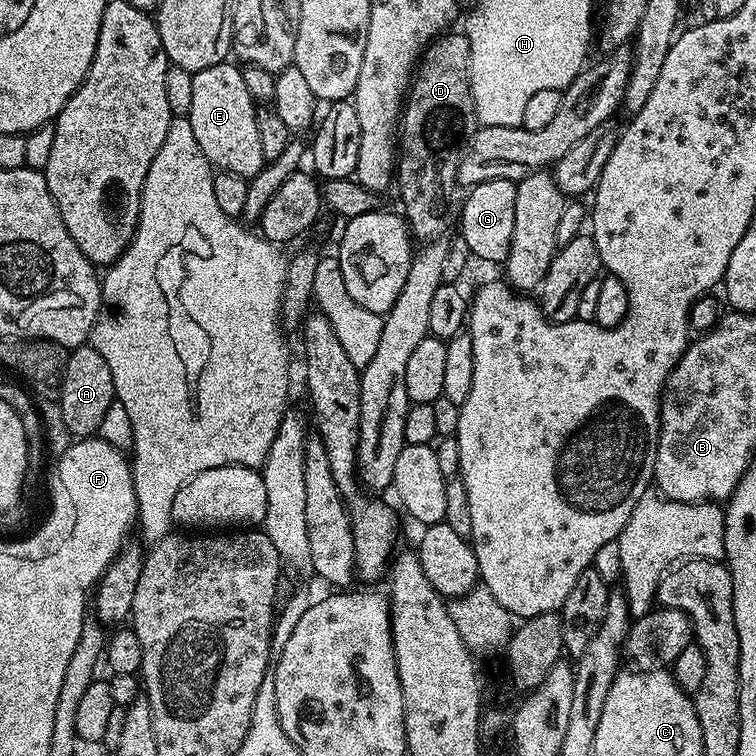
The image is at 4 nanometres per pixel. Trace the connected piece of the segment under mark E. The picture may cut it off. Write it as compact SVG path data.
M225 62L192 73L192 81L194 102L190 102L187 117L194 129L194 138L198 138L198 146L202 146L202 154L206 154L213 169L245 178L259 174L266 161L262 154L262 141L258 139L258 104L246 90L241 69L235 63Z

